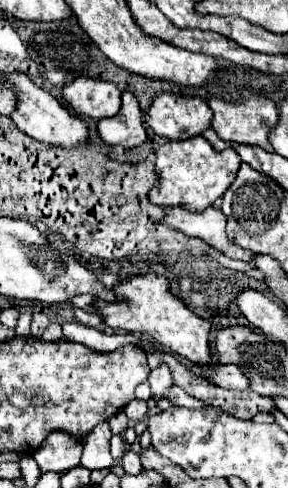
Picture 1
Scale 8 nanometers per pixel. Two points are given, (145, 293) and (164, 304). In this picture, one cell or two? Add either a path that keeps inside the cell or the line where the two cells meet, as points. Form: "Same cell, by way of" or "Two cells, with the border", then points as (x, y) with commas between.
Same cell, by way of (150, 304)

